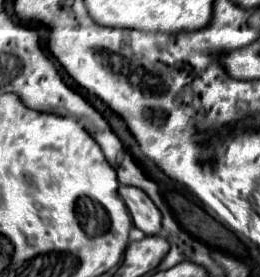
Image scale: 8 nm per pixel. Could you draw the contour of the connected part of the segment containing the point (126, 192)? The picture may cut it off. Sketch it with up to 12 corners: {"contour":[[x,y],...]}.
{"contour":[[133,186],[119,196],[135,226],[147,236],[161,234],[161,212]]}

